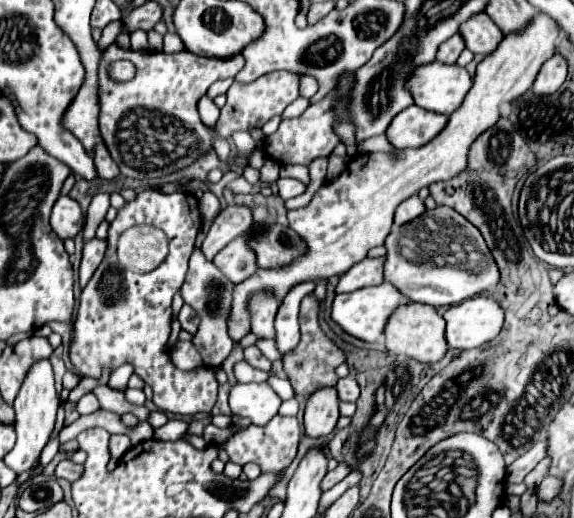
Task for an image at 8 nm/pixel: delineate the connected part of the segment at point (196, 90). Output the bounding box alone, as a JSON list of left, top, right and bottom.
[99,43,243,179]

